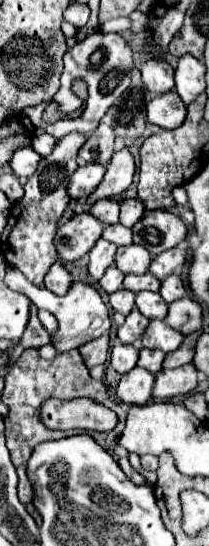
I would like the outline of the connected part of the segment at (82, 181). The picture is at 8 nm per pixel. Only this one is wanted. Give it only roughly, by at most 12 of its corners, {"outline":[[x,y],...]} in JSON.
{"outline":[[98,163],[78,167],[70,179],[68,195],[86,199],[102,181]]}

